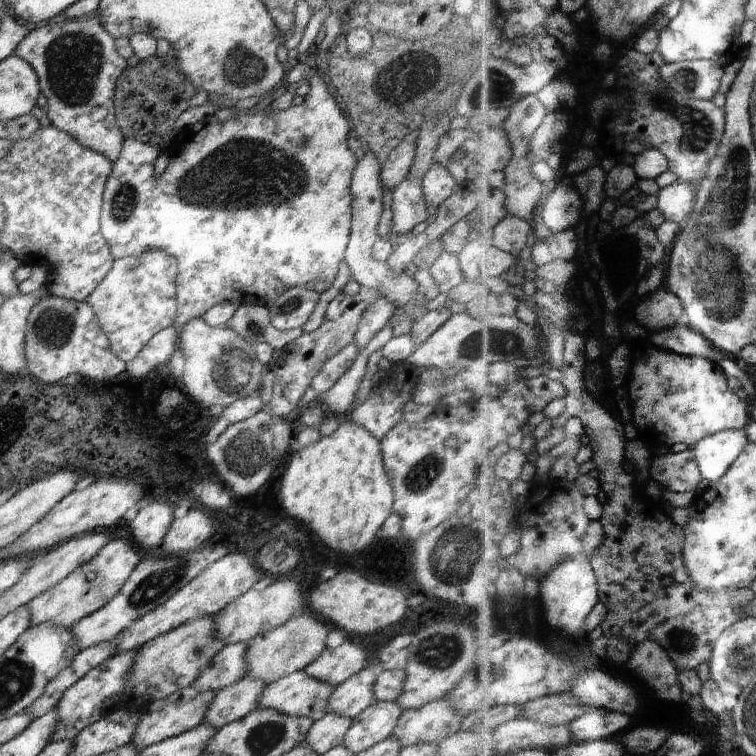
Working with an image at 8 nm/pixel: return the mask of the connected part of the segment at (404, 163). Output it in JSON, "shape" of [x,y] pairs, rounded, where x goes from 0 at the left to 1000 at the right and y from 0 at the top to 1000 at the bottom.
{"shape":[[[544,179],[532,188],[517,204],[513,206],[511,214],[505,216],[505,225],[503,225],[503,238],[505,245],[513,251],[520,251],[537,235],[545,222],[545,214],[550,209],[552,180]]]}

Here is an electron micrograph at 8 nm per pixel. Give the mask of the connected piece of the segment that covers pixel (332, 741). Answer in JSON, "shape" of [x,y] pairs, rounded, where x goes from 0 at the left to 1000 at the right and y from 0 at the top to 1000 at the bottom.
{"shape":[[[431,943],[427,950],[414,955],[403,983],[418,997],[429,999],[439,989],[452,985],[463,960],[466,960],[466,951],[450,944]]]}

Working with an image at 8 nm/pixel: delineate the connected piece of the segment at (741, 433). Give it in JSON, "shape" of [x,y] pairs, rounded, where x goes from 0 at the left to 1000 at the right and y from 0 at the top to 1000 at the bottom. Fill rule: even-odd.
{"shape":[[[987,567],[950,571],[921,593],[927,624],[931,624],[930,630],[937,636],[952,635],[968,619],[968,614],[980,606],[979,601],[985,599],[989,591],[989,574]]]}

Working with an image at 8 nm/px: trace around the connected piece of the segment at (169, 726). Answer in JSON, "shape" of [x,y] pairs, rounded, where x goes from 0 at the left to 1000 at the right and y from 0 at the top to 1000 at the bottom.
{"shape":[[[255,906],[238,913],[233,913],[222,923],[201,929],[190,944],[185,946],[185,955],[173,974],[173,981],[177,981],[180,989],[193,991],[196,987],[210,984],[222,976],[229,976],[254,966],[266,956],[270,956],[272,942],[278,931],[283,929],[287,915],[283,913],[262,913]]]}

